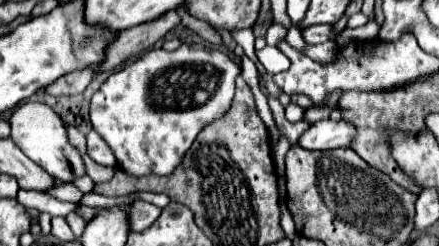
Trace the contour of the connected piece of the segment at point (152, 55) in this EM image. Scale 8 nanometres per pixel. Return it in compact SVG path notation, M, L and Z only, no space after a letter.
M183 45L173 53L161 47L149 49L137 61L113 73L93 95L91 99L93 129L107 141L113 155L117 157L117 165L123 171L135 177L149 173L169 175L181 163L185 151L193 145L199 131L207 123L227 113L235 91L235 77L239 73L241 69L219 49L199 49L191 45Z

